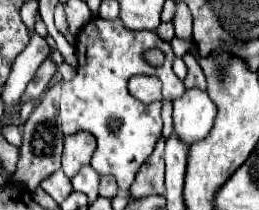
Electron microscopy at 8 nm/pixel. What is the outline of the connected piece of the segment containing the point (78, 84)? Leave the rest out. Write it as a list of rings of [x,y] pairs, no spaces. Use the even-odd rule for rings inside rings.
[[[91,18],[89,24],[77,34],[77,74],[71,82],[63,82],[61,90],[61,110],[59,124],[63,136],[71,136],[77,132],[89,132],[97,140],[97,150],[91,159],[91,166],[97,174],[111,174],[117,178],[119,190],[127,192],[135,180],[137,168],[147,160],[153,152],[157,138],[161,134],[161,102],[143,104],[133,98],[127,90],[127,82],[135,74],[153,74],[163,82],[163,98],[175,100],[185,90],[183,82],[171,70],[171,62],[175,58],[169,42],[161,40],[155,32],[133,32],[117,20],[101,20]],[[159,48],[165,56],[161,66],[149,64],[143,54],[147,50]]]

